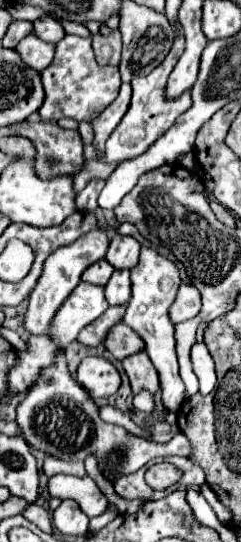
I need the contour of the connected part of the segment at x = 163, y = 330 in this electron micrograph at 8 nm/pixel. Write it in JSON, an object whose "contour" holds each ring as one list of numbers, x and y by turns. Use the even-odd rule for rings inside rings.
{"contour":[[141,248,141,256,139,256,139,264,135,268,131,268,131,288,133,294,129,298,127,304,127,312,123,322,127,326,131,326,145,342,145,352,151,358,153,366,159,372,159,380,161,380,161,402,163,408,167,412,177,412,183,398,185,398,185,384,179,376,179,366,177,366,177,356,175,356,175,338,173,338,173,324,169,320,169,306,173,304,177,290,179,290,179,270,177,266,159,256,155,250,151,248]]}

